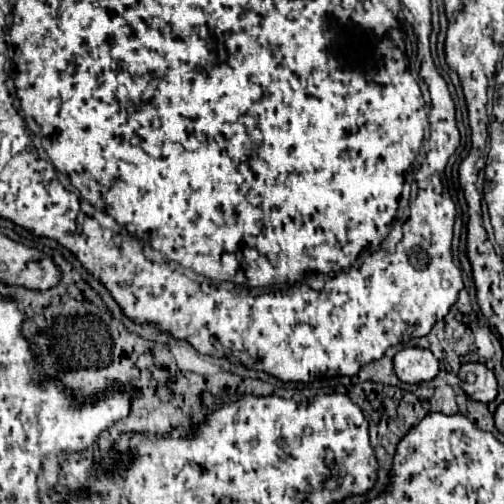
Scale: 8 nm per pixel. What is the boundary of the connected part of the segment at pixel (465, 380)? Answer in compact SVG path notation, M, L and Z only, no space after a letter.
M483 362L463 364L459 370L461 388L477 402L491 402L497 396L497 380Z

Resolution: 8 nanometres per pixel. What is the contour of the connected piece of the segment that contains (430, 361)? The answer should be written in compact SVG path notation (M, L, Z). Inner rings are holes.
M403 348L393 358L393 370L401 382L419 384L437 376L439 362L427 348Z

